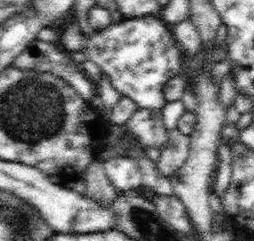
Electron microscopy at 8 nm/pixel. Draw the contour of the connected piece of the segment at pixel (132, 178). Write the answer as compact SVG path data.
M127 156L109 158L103 162L105 175L118 191L134 191L143 183L137 162Z

